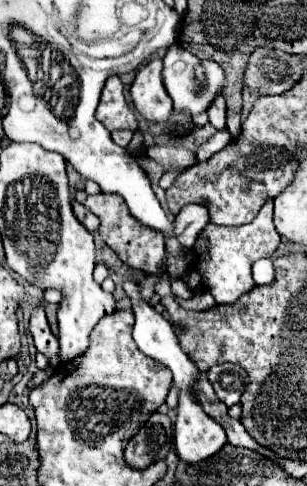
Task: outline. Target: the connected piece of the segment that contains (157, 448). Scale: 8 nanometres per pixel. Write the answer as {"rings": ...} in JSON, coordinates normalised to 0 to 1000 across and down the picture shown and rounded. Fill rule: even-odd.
{"rings":[[[495,852],[489,864],[410,918],[410,951],[430,963],[476,963],[541,942],[560,922],[560,864],[541,852]]]}

